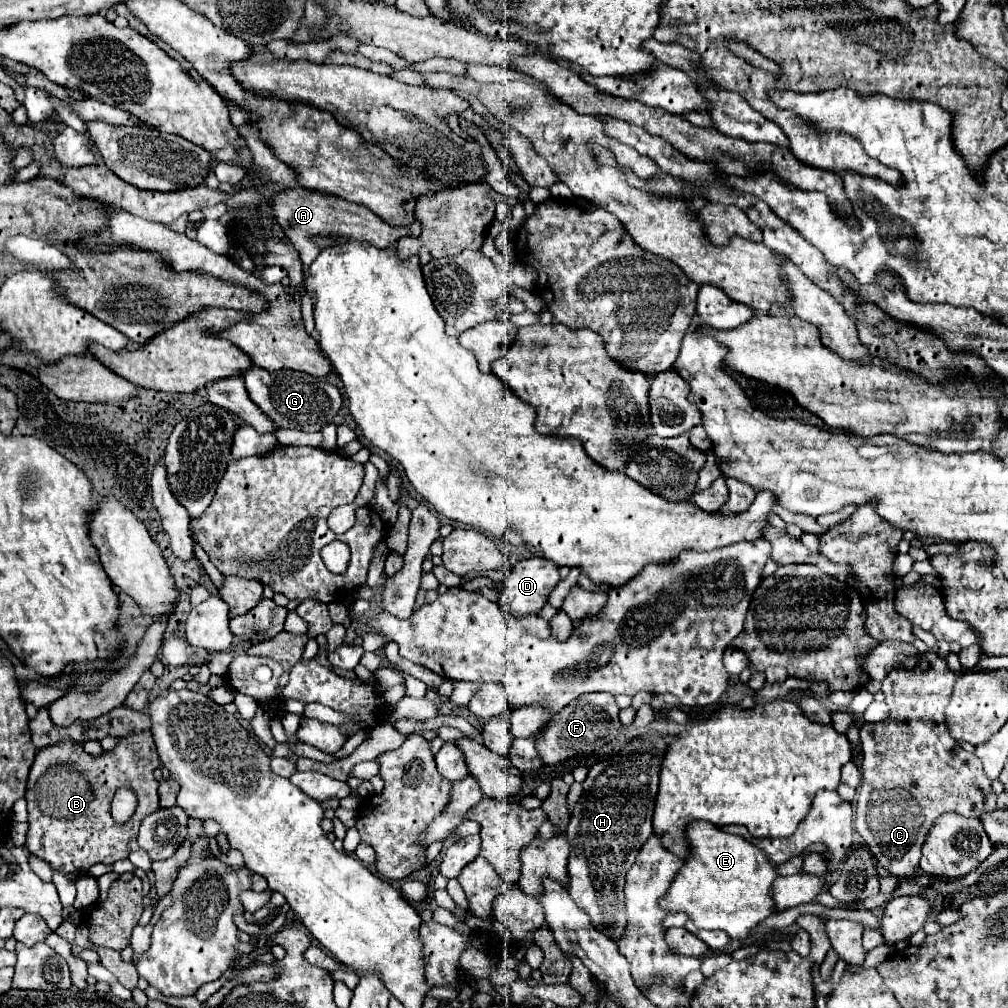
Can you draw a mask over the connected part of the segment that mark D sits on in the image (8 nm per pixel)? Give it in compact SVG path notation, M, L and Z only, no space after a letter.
M545 557L519 561L503 581L499 605L511 615L537 613L559 583L559 567Z

